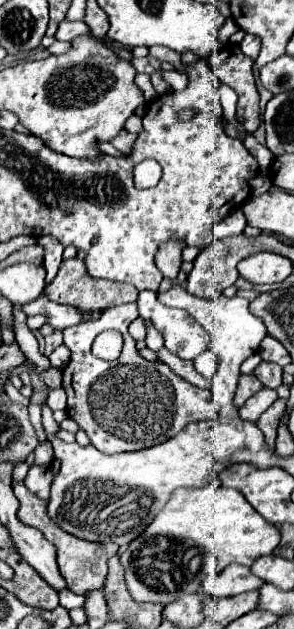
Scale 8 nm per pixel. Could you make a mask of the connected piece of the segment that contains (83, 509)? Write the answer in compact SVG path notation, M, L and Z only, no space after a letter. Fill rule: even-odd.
M48 405L42 407L42 425L46 439L52 443L54 450L54 483L48 503L50 517L74 537L98 543L114 541L120 547L130 545L138 535L144 533L146 525L152 523L164 503L168 503L172 491L180 487L204 487L210 477L210 469L216 467L216 461L222 463L224 457L220 447L214 447L218 445L214 431L216 425L220 425L216 419L187 425L176 436L152 449L118 455L102 455L92 445L80 447L78 443L60 441L56 437L60 430L59 424L54 421L52 409ZM194 437L196 443L192 443ZM192 449L196 449L196 453L192 453ZM172 457L176 457L174 463Z

